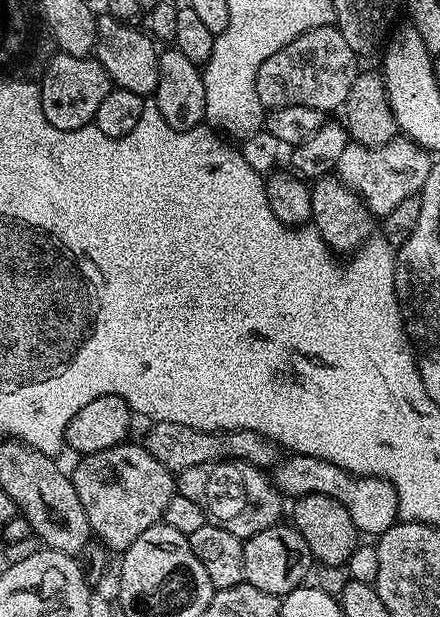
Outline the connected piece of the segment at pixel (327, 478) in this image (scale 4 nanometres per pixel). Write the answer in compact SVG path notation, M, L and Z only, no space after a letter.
M299 454L285 455L271 469L270 479L279 492L288 498L299 498L306 494L326 494L342 502L342 506L346 506L346 514L354 518L357 533L369 532L372 538L378 538L387 528L397 523L398 494L396 487L389 480L377 476L356 476L353 472L334 466L334 462Z

